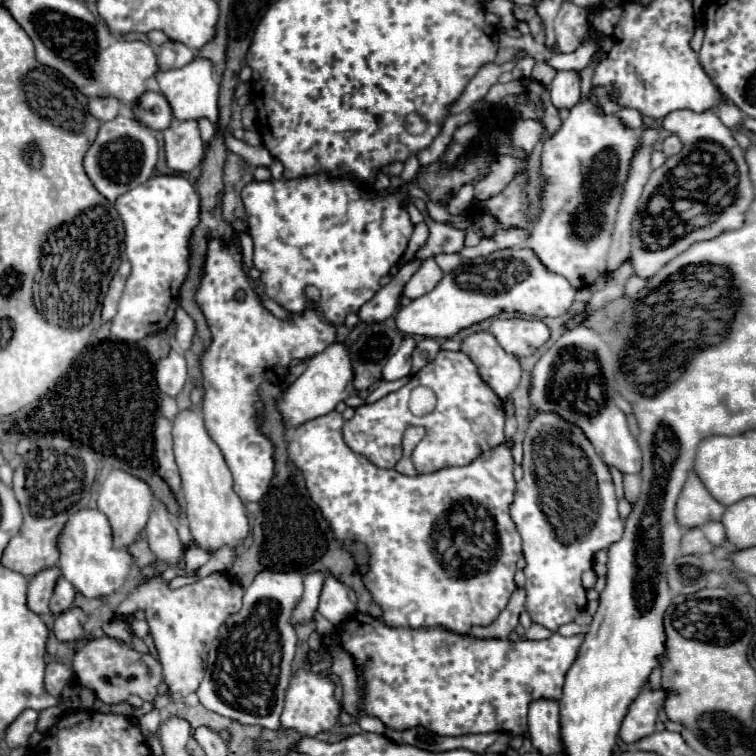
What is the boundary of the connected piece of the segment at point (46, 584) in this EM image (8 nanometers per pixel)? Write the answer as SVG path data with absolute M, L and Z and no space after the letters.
M52 567L40 571L36 577L28 581L28 609L34 611L36 615L48 613L48 601L52 597L52 589L58 575L60 575L58 567Z

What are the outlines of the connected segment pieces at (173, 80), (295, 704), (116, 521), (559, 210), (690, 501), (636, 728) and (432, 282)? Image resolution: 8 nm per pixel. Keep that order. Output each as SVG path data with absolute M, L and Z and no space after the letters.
M198 57L184 67L156 73L156 81L158 81L160 91L164 93L164 97L168 97L168 103L172 105L172 113L178 121L208 117L216 125L216 117L218 117L218 103L216 103L218 101L218 81L214 77L212 61Z
M300 669L298 673L294 673L294 677L290 681L290 687L288 687L288 693L286 693L284 713L280 717L282 727L284 729L296 729L302 735L314 737L316 733L328 731L330 727L334 727L338 717L340 717L340 707L334 699L334 685L328 679L318 677L310 671Z
M116 469L106 477L106 481L102 483L102 487L98 491L98 509L110 521L112 537L114 537L114 541L112 541L114 549L124 549L140 537L140 533L144 531L146 521L148 521L148 509L150 509L152 499L154 497L152 497L150 487L144 481L130 475L130 473L124 473L124 471Z
M612 85L592 87L590 93L596 95L596 101L590 101L588 97L580 99L572 107L570 117L562 123L560 131L544 143L542 173L548 177L548 185L542 189L544 213L532 223L532 235L528 239L528 247L534 249L540 261L544 261L544 265L554 273L564 275L572 287L592 285L598 277L606 273L610 235L622 195L622 183L626 181L630 159L638 147L640 137L638 131L626 127L616 115L622 105L618 103L618 95Z
M696 473L688 475L688 481L676 503L676 519L682 527L702 527L708 521L720 521L724 515L724 505L720 505L700 483Z
M644 689L628 709L624 723L620 727L620 739L624 743L638 743L640 739L654 733L654 723L658 717L658 709L662 707L666 693L662 689L650 691Z
M434 259L424 261L424 265L412 275L412 279L408 281L408 285L404 287L404 295L408 299L416 299L422 297L424 293L430 293L438 283L440 277L444 277L444 273L440 271L440 267L436 265Z

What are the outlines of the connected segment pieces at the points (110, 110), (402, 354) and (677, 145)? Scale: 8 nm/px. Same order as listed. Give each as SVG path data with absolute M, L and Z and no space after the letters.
M112 97L90 99L90 113L98 121L110 121L110 119L114 119L120 113L120 101L116 101Z
M404 339L400 349L388 359L388 363L382 369L382 379L384 381L396 381L400 377L410 375L410 363L412 363L412 351L414 351L416 341L414 339Z
M670 135L662 141L662 151L670 157L670 155L678 155L682 151L682 141L678 135Z

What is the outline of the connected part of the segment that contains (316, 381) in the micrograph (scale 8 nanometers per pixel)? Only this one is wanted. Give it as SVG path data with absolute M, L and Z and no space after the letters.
M332 343L320 355L314 355L308 361L306 371L290 385L290 389L278 401L278 409L284 417L286 427L302 425L304 421L330 413L340 401L354 395L352 379L354 379L354 367L352 367L350 347L346 343Z

